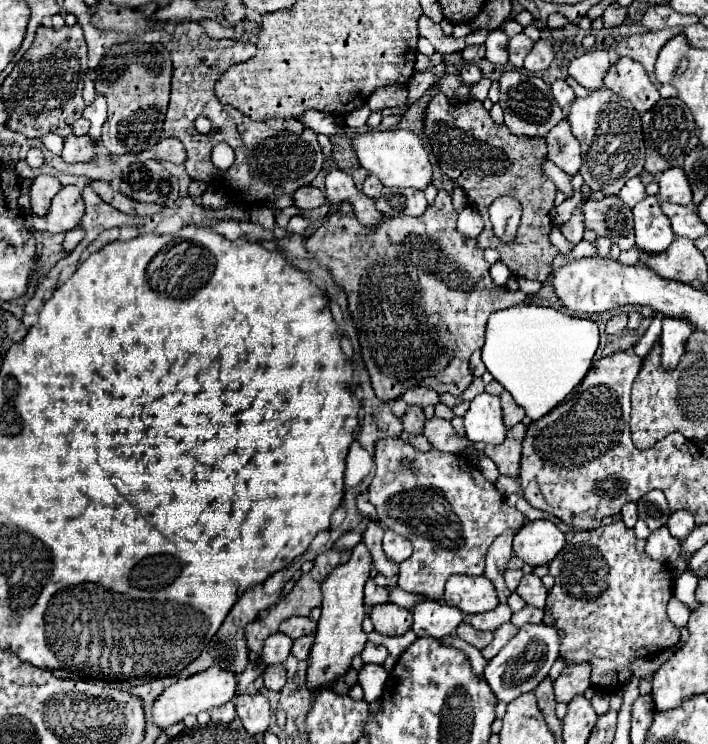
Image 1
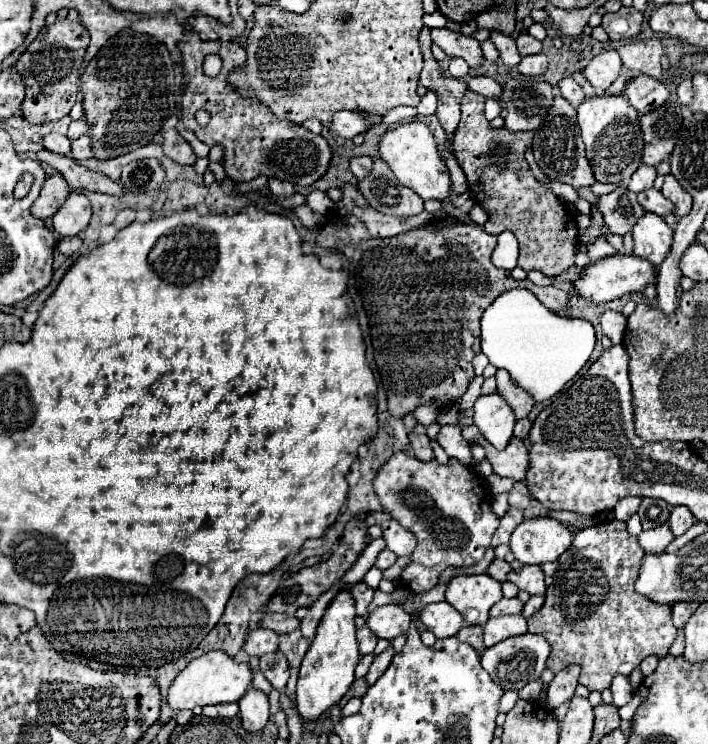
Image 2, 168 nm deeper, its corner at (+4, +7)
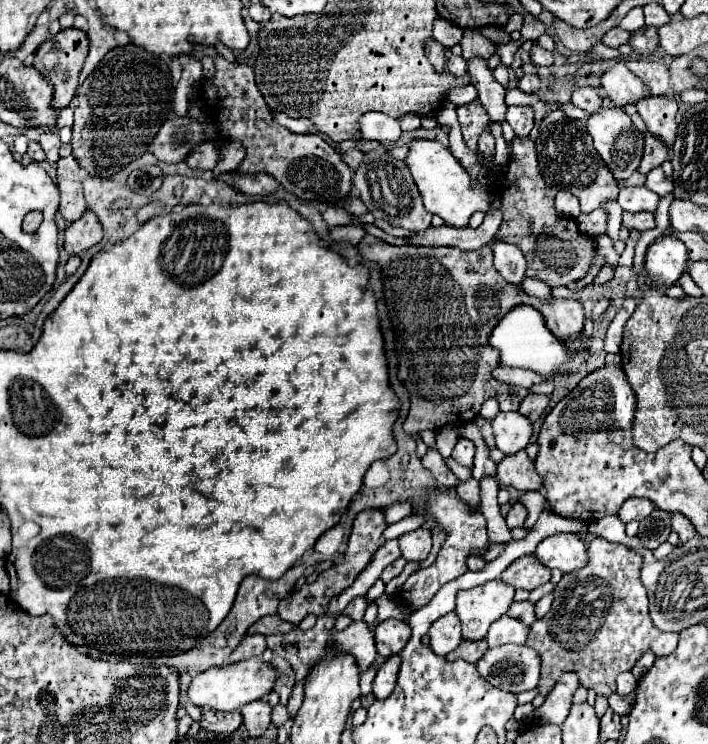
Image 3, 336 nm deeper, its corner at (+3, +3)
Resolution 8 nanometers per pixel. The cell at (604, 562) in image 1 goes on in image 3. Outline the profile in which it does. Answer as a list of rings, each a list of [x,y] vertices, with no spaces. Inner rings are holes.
[[[593,539],[589,545],[589,565],[581,571],[573,571],[563,575],[563,579],[557,583],[553,595],[553,607],[543,617],[537,619],[531,625],[527,647],[537,651],[541,657],[541,679],[539,679],[539,693],[547,695],[555,681],[565,673],[573,671],[579,675],[579,683],[587,689],[595,689],[599,695],[609,697],[617,689],[613,689],[615,677],[623,671],[631,671],[635,661],[645,651],[655,651],[657,657],[673,653],[677,647],[677,633],[661,633],[651,621],[649,621],[649,609],[647,609],[647,591],[639,579],[639,571],[643,565],[643,559],[629,547],[621,543],[609,543],[607,539]]]

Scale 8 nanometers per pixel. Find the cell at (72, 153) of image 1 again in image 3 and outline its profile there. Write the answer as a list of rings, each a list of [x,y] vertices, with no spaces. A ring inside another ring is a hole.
[[[43,133],[41,137],[39,137],[39,145],[43,147],[43,151],[45,151],[45,161],[47,163],[57,163],[57,159],[59,159],[59,147],[61,147],[61,143],[59,143],[59,137],[55,135],[55,133]]]

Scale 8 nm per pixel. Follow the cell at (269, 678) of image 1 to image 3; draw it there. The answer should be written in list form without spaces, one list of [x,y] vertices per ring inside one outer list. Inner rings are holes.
[[[275,657],[273,661],[275,661],[277,669],[281,669],[281,677],[277,679],[275,691],[281,695],[281,703],[287,707],[287,703],[291,699],[293,685],[295,685],[295,673],[293,673],[293,669],[291,669],[291,665],[287,661],[281,661],[281,657]]]

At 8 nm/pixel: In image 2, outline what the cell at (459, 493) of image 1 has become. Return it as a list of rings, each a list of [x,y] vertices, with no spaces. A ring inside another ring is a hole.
[[[398,451],[378,469],[372,485],[374,485],[374,491],[376,491],[384,511],[390,513],[390,517],[396,519],[402,527],[412,531],[418,539],[418,545],[416,545],[414,553],[410,555],[410,563],[400,573],[400,583],[404,587],[408,587],[416,593],[430,591],[438,583],[438,575],[446,567],[450,567],[450,565],[470,567],[484,559],[486,549],[490,547],[492,533],[500,525],[500,517],[492,509],[492,501],[490,501],[492,495],[490,495],[486,479],[482,475],[478,475],[472,467],[462,465],[458,459],[450,459],[450,463],[446,463],[446,465],[438,463],[436,459],[420,461],[414,455],[410,455],[408,451]]]

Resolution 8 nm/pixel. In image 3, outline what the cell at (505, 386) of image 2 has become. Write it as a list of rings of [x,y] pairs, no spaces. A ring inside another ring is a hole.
[[[527,395],[519,407],[519,413],[531,421],[537,421],[549,405],[549,395]]]

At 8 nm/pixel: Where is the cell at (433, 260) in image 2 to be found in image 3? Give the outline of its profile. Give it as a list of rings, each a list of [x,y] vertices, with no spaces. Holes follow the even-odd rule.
[[[367,233],[359,243],[359,253],[373,269],[369,283],[377,297],[387,359],[397,361],[399,379],[411,393],[411,411],[403,425],[405,433],[409,435],[417,435],[425,429],[437,431],[443,425],[453,425],[453,415],[459,415],[461,421],[473,421],[479,415],[483,401],[489,397],[499,401],[501,411],[519,409],[521,397],[513,395],[505,383],[495,381],[491,375],[491,371],[499,367],[501,361],[499,361],[499,351],[489,345],[489,335],[493,327],[509,313],[509,309],[517,305],[535,307],[543,315],[545,327],[559,341],[569,341],[571,337],[583,331],[585,313],[579,301],[557,299],[555,303],[545,303],[527,295],[521,287],[507,283],[493,267],[491,247],[477,251],[461,251],[457,247],[415,247],[415,245],[395,247]]]

